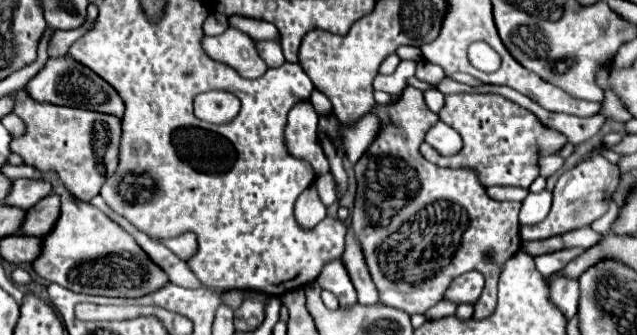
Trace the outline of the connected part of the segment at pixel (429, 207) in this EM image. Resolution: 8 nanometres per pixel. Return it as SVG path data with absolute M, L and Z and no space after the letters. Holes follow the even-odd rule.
M407 85L405 95L395 105L377 105L375 113L387 113L389 125L383 125L381 135L373 141L369 151L357 161L357 199L351 215L351 227L365 251L365 261L371 271L373 283L379 291L379 301L401 311L425 313L439 303L445 293L445 279L455 273L467 273L477 269L485 277L486 287L474 305L473 317L485 319L497 305L497 281L501 275L501 263L511 259L521 249L519 239L519 209L521 203L495 203L473 171L441 169L419 155L419 145L425 133L439 121L439 115L429 111L423 99L423 91ZM493 251L493 259L487 261L485 253Z

